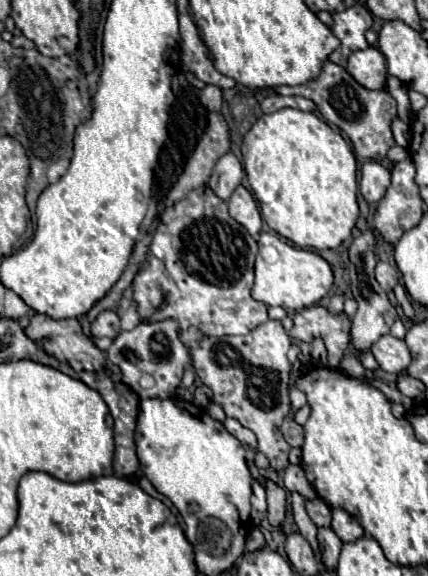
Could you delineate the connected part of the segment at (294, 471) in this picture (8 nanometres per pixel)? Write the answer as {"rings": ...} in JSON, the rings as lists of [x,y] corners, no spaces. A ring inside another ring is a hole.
{"rings":[[[289,464],[287,468],[285,468],[285,488],[289,490],[289,492],[299,492],[305,500],[311,500],[311,498],[315,498],[315,490],[313,490],[313,486],[305,480],[305,472],[303,472],[303,468],[301,466],[293,466],[293,464]]]}

